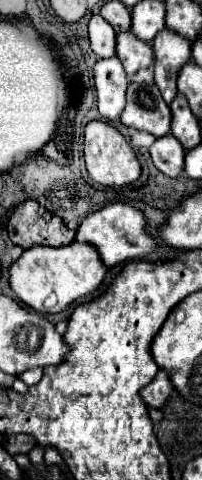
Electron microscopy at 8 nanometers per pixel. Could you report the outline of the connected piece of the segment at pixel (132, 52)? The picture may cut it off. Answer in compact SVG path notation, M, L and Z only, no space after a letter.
M117 33L117 59L123 63L127 75L135 75L143 67L153 65L153 49L149 43L133 37L133 33Z

